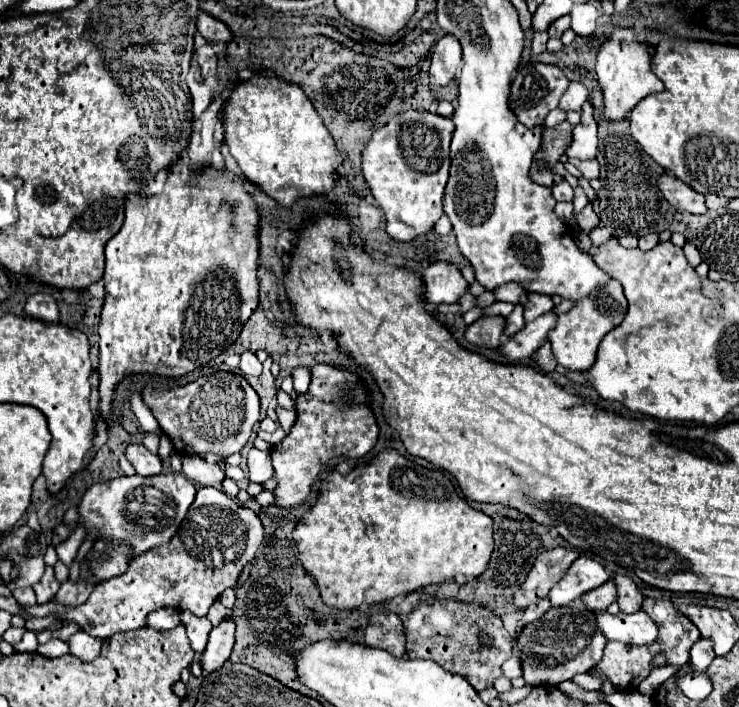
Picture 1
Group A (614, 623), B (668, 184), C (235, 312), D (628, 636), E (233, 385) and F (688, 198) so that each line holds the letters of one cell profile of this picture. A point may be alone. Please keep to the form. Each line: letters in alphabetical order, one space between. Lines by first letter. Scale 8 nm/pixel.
A D
B F
C
E

